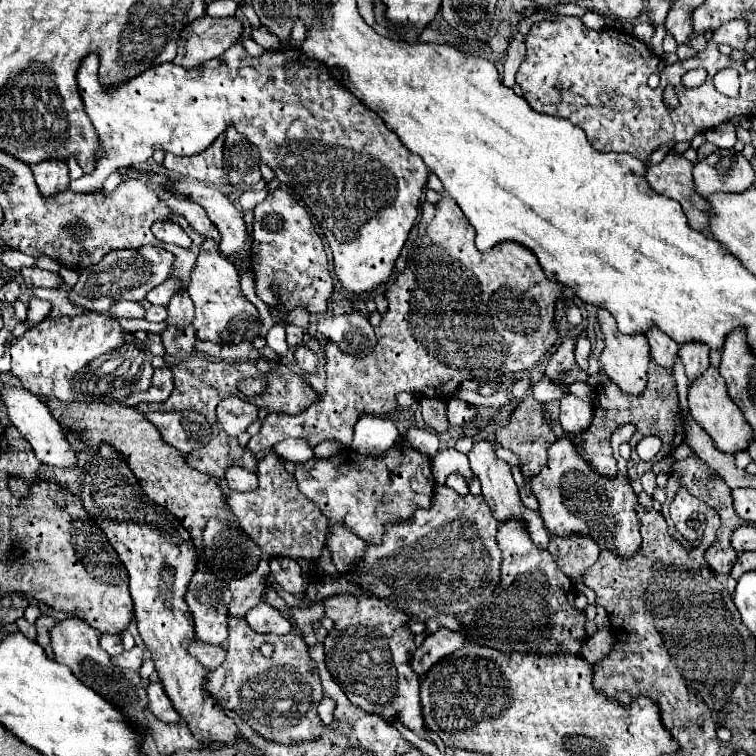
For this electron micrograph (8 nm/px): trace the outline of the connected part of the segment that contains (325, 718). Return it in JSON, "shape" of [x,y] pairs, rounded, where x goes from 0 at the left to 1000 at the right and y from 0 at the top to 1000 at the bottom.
{"shape":[[[431,919],[426,927],[423,927],[423,933],[421,933],[421,946],[423,946],[423,951],[426,951],[426,956],[429,959],[437,959],[439,956],[439,951],[442,951],[442,927]]]}

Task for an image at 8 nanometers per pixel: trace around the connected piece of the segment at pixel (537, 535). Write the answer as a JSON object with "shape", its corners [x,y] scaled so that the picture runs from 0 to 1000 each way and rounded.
{"shape":[[[632,583],[632,586],[627,586],[627,591],[619,597],[619,610],[622,610],[624,623],[632,628],[635,639],[638,639],[638,657],[648,668],[653,687],[659,692],[669,692],[675,687],[688,687],[693,692],[693,697],[696,697],[704,718],[712,726],[725,726],[728,710],[725,710],[725,702],[720,697],[720,689],[717,689],[714,679],[712,676],[704,676],[704,673],[698,673],[698,671],[690,668],[688,655],[685,655],[685,642],[680,639],[677,626],[675,626],[675,615],[669,615],[667,610],[661,610],[653,602],[653,586],[651,583]]]}

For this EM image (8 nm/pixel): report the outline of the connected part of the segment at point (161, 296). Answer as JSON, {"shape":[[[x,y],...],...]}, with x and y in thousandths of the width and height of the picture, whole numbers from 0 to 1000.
{"shape":[[[225,366],[220,374],[209,377],[204,385],[198,385],[198,388],[193,390],[193,396],[196,396],[201,403],[220,403],[220,401],[225,398],[225,393],[228,393],[233,385],[238,385],[238,382],[241,382],[241,374],[238,374],[235,369],[230,369],[230,366]]]}

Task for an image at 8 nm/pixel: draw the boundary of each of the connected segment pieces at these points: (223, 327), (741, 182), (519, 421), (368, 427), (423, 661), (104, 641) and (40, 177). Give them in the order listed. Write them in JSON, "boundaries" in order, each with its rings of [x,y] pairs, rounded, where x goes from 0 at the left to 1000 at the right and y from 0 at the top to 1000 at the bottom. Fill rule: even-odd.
{"boundaries":[[[[270,316],[265,324],[265,335],[254,356],[254,372],[249,377],[249,390],[257,398],[254,433],[259,435],[262,448],[280,451],[280,454],[288,454],[294,448],[307,448],[310,454],[317,454],[341,443],[341,440],[331,440],[325,446],[328,438],[344,438],[341,411],[317,385],[315,358],[310,356],[307,345],[291,340],[288,321],[283,321],[280,316]]],[[[947,197],[918,221],[918,242],[929,261],[942,255],[981,255],[997,242],[997,224],[981,202]]],[[[690,528],[685,533],[685,538],[677,544],[675,560],[667,567],[656,570],[656,575],[653,575],[656,586],[661,591],[669,591],[669,594],[675,594],[677,599],[685,602],[690,631],[693,631],[696,639],[717,623],[717,618],[722,615],[722,597],[735,583],[735,575],[730,570],[728,560],[725,560],[725,549],[722,549],[722,538],[720,536],[722,533],[717,533],[712,528]]],[[[479,549],[468,565],[466,594],[484,604],[505,604],[513,594],[524,591],[529,573],[516,554],[500,549]]],[[[585,829],[577,837],[571,837],[571,840],[566,840],[561,845],[561,851],[548,864],[542,880],[545,880],[545,885],[548,885],[548,890],[553,896],[561,896],[582,872],[587,872],[590,866],[601,864],[614,851],[616,851],[616,845],[614,845],[611,837]]],[[[135,840],[135,843],[132,843],[132,856],[135,856],[146,869],[151,869],[151,866],[156,866],[156,864],[164,861],[161,848],[159,848],[156,840]]],[[[61,213],[42,221],[42,229],[48,234],[48,245],[56,255],[56,261],[69,261],[77,253],[87,253],[93,234],[90,234],[90,218],[82,213]]]]}

